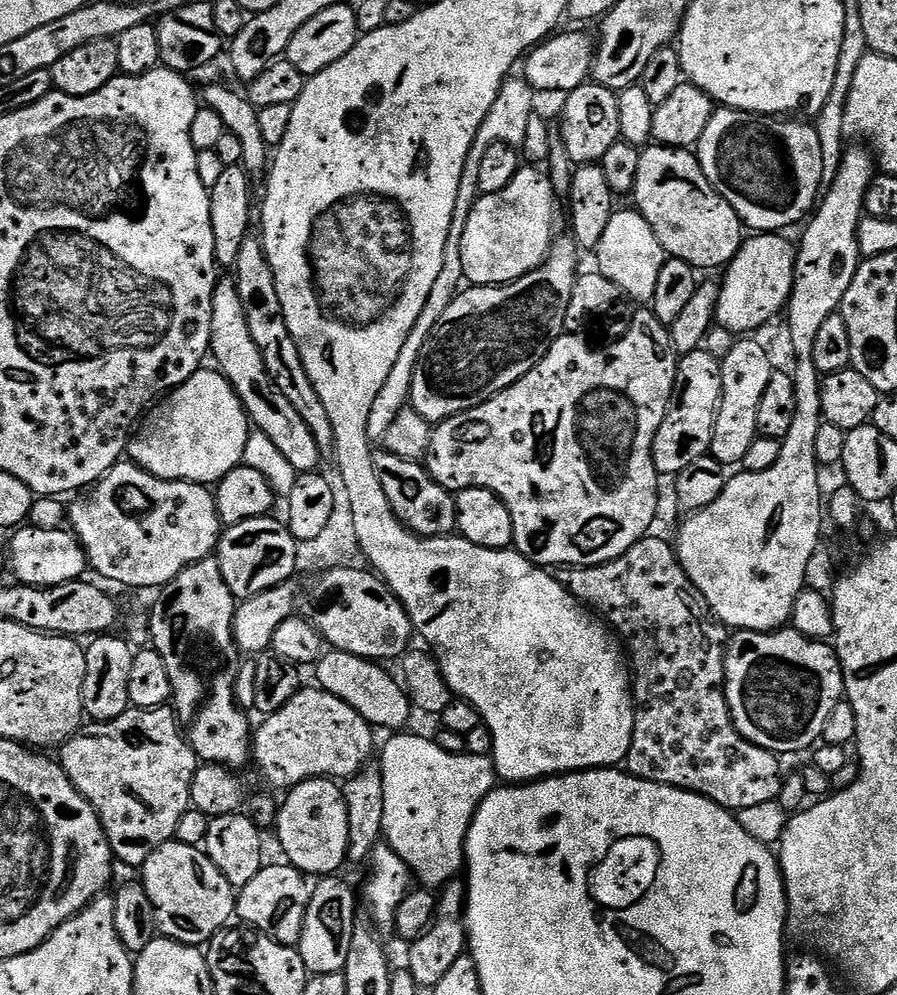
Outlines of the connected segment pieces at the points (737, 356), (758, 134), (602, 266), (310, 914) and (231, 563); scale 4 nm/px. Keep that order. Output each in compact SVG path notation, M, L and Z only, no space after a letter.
M740 338L735 341L728 355L722 359L722 398L720 409L716 411L716 425L710 455L719 464L725 466L743 465L746 450L757 438L758 406L762 402L762 394L770 382L773 370L765 350L758 346L752 338Z
M720 106L713 111L710 126L702 130L702 138L694 149L702 170L718 194L722 194L722 198L734 206L745 229L753 233L783 233L788 230L784 228L794 227L817 207L822 192L822 142L818 142L815 127L803 122L808 123L800 118L757 116L754 112L739 112Z
M635 210L613 211L610 226L606 226L606 234L602 234L598 246L594 249L594 256L598 271L610 278L614 286L622 289L629 301L632 299L651 302L654 290L658 286L658 274L662 274L666 253L654 230L650 230L650 222L646 222L644 216Z
M333 874L319 881L312 888L310 906L306 910L306 922L302 926L302 938L298 951L302 962L312 976L343 972L346 958L350 958L350 942L354 938L354 922L358 905L352 888L339 875Z
M271 515L259 516L223 529L214 559L220 564L222 578L237 601L249 600L254 594L262 594L274 586L289 583L297 575L298 541L283 519L272 519Z

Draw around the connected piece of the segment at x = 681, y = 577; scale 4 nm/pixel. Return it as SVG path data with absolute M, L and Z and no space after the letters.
M649 534L645 536L643 540L639 540L634 546L630 546L630 550L626 550L626 554L622 554L605 564L586 566L585 568L557 568L554 572L558 583L574 599L579 600L581 604L587 606L593 613L603 617L615 629L618 636L618 631L620 631L621 637L619 636L619 639L626 645L626 652L630 657L630 668L634 673L634 679L631 681L630 687L636 705L636 725L632 735L632 745L628 751L626 771L631 776L637 776L643 780L658 782L662 786L670 786L671 788L681 788L687 792L704 796L706 799L714 801L718 806L728 809L733 814L739 814L739 812L746 810L750 806L762 806L762 802L779 800L780 787L784 784L784 776L782 771L780 772L781 757L777 753L750 742L736 729L732 721L730 706L724 693L724 654L730 639L729 629L716 619L716 615L712 612L712 608L706 602L704 595L694 586L694 582L690 582L686 570L680 565L680 557L676 555L675 547L669 541L667 544L662 537L656 535Z

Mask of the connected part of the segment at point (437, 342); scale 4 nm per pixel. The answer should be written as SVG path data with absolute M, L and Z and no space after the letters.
M564 234L564 237L562 236L553 243L552 251L549 252L544 263L540 267L535 268L530 274L526 274L509 284L465 287L463 291L456 295L454 302L450 302L450 306L446 306L446 314L442 314L438 326L432 331L432 337L428 340L428 345L424 347L424 352L420 355L420 364L416 368L414 386L412 387L410 406L418 414L422 414L422 418L426 418L429 424L435 426L440 421L447 420L449 416L457 416L463 412L468 412L471 408L482 406L487 400L499 394L499 392L505 392L510 386L514 386L514 382L518 382L523 376L530 374L530 370L534 370L534 366L538 366L538 362L542 362L542 358L546 358L550 346L554 346L557 338L565 335L566 310L570 306L570 294L574 294L574 286L576 285L576 277L578 275L578 267L576 268L578 245L571 235Z

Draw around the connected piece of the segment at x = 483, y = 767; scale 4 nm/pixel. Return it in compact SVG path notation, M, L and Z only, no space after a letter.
M398 732L391 735L394 737L383 746L380 761L378 761L378 767L383 778L383 797L385 799L385 809L383 811L384 840L406 862L408 868L413 872L413 875L419 880L419 883L421 880L423 887L430 890L440 890L449 881L457 879L465 867L466 857L464 855L464 844L468 839L469 828L472 825L477 810L480 808L480 804L493 788L495 788L498 782L495 761L491 757L484 755L470 755L468 753L460 753L458 755L450 754L448 751L442 750L440 744L436 743L435 739L431 737L412 736L406 733Z

